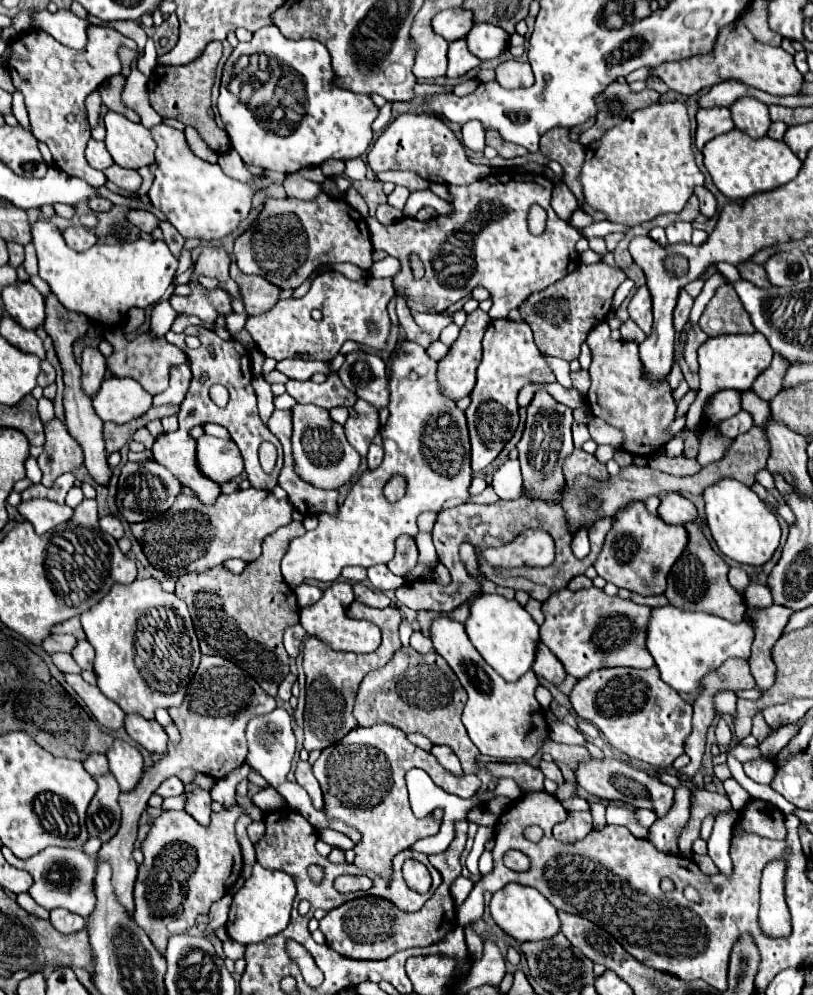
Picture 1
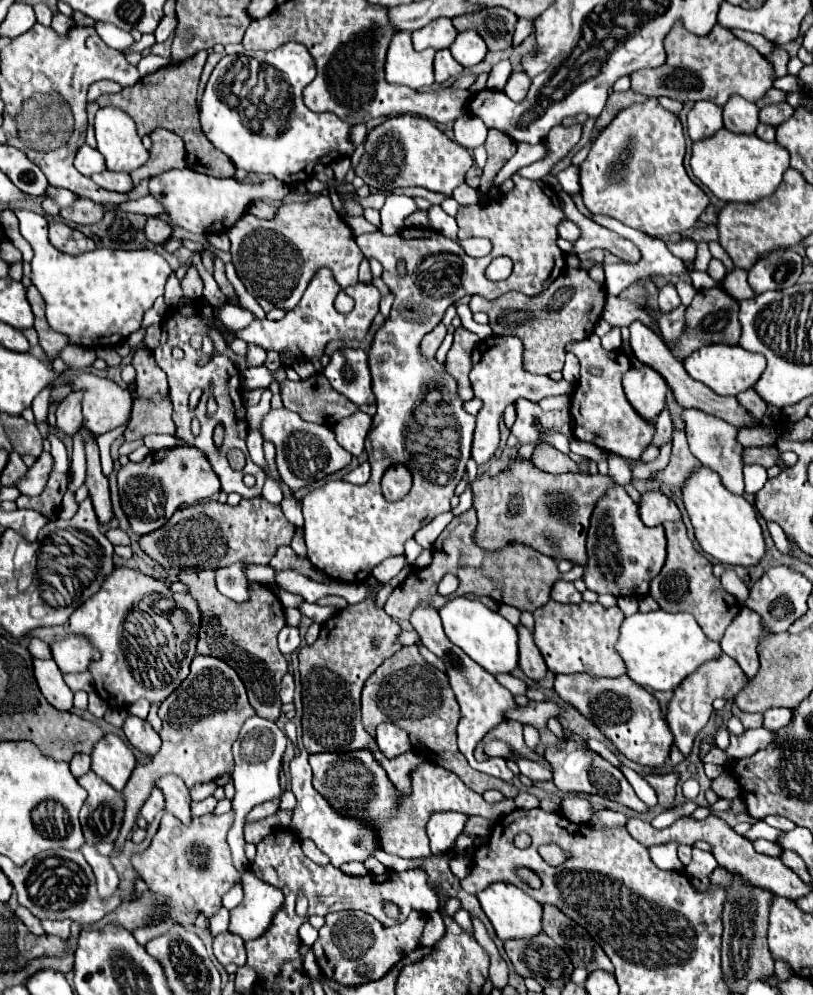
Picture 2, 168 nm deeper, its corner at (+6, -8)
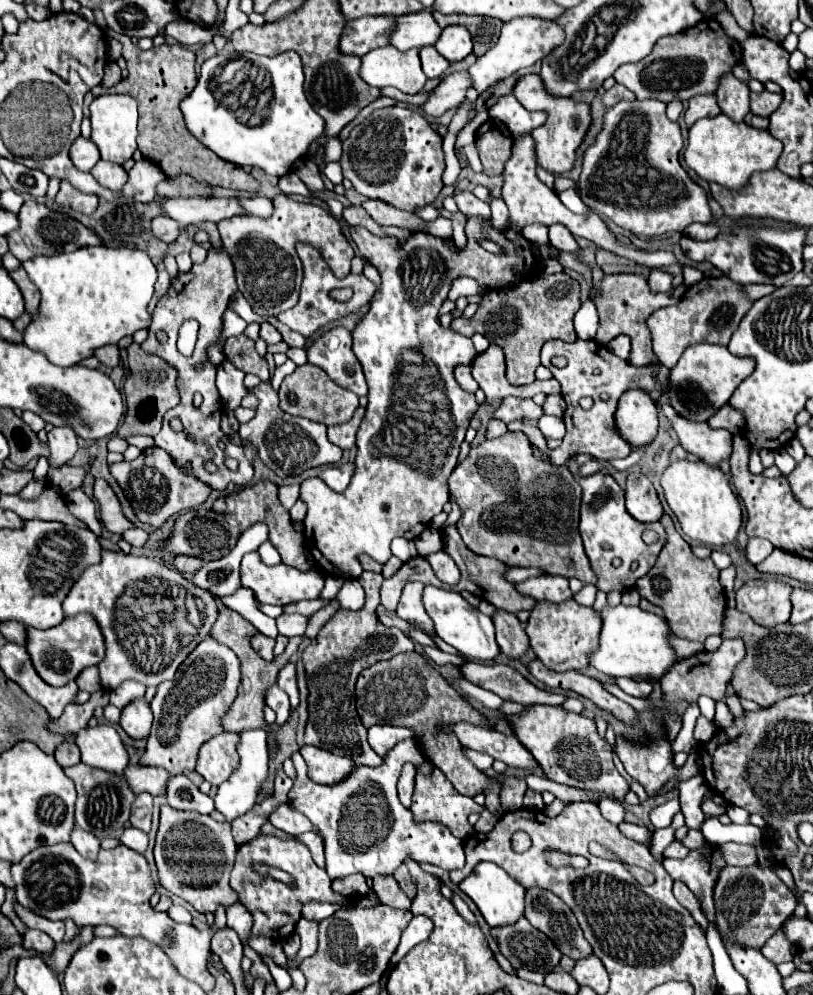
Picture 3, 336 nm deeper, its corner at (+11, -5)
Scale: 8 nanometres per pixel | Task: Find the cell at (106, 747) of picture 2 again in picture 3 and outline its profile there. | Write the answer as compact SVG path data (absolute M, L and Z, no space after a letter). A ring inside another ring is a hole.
M109 724L83 728L81 732L77 732L75 742L81 750L81 762L85 762L87 766L111 774L123 774L129 766L129 756L121 742L121 736Z

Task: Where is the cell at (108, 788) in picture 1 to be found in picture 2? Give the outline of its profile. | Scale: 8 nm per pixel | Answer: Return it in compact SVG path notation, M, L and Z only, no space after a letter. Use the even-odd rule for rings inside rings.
M86 773L78 783L88 791L86 805L80 811L82 831L88 843L114 843L122 819L124 819L124 799L120 791L114 791L96 773Z

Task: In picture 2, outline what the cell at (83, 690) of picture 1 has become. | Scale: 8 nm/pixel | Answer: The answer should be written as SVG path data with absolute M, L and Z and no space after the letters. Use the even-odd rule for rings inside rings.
M34 659L34 677L44 699L58 711L72 709L72 691L66 687L56 663L52 659Z

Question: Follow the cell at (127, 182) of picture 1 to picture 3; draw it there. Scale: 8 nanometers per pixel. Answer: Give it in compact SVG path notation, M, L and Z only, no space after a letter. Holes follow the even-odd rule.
M99 160L99 164L93 166L91 174L101 186L105 186L113 192L121 192L121 188L127 182L125 168L119 166L119 164L113 164L113 162L105 162L105 160Z

